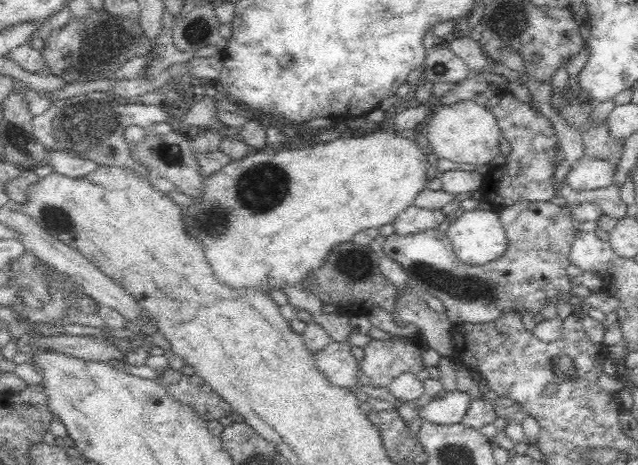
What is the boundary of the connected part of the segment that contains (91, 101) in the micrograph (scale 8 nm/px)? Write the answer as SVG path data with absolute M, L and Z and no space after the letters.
M95 91L90 95L78 94L73 98L52 102L45 112L33 115L31 128L35 138L45 148L57 148L71 155L88 158L96 164L126 164L149 176L149 170L130 156L130 149L124 141L125 130L129 126L147 129L153 122L167 120L169 113L161 105L121 104L108 93Z

